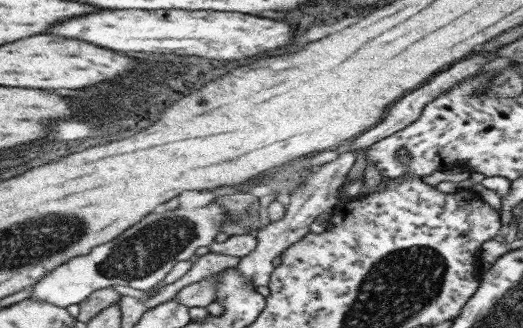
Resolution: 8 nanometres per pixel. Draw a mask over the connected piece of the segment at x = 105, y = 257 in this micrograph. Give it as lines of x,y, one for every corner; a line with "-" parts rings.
216,197
206,205
189,210
174,209
146,214
113,241
56,266
55,270
33,286
29,299
41,299
65,308
69,304
78,304
95,290
115,284
147,291
162,280
177,262
191,260
204,251
213,243
213,238
220,232
220,226
233,220
222,211
220,200
220,197

